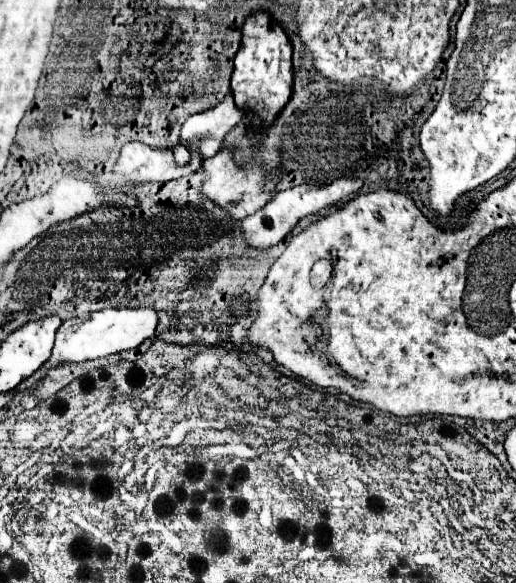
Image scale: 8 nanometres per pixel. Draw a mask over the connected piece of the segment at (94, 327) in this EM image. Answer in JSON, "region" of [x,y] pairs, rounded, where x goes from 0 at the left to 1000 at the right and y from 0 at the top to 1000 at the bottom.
{"region":[[[211,527],[211,530],[180,537],[169,547],[122,551],[122,557],[110,568],[99,616],[64,647],[56,647],[48,657],[41,657],[33,667],[72,657],[87,643],[91,633],[107,630],[114,623],[126,623],[126,619],[157,623],[169,616],[192,616],[192,612],[207,612],[207,609],[234,605],[246,599],[266,599],[281,581],[297,578],[304,554],[308,554],[308,540],[297,527]]]}

